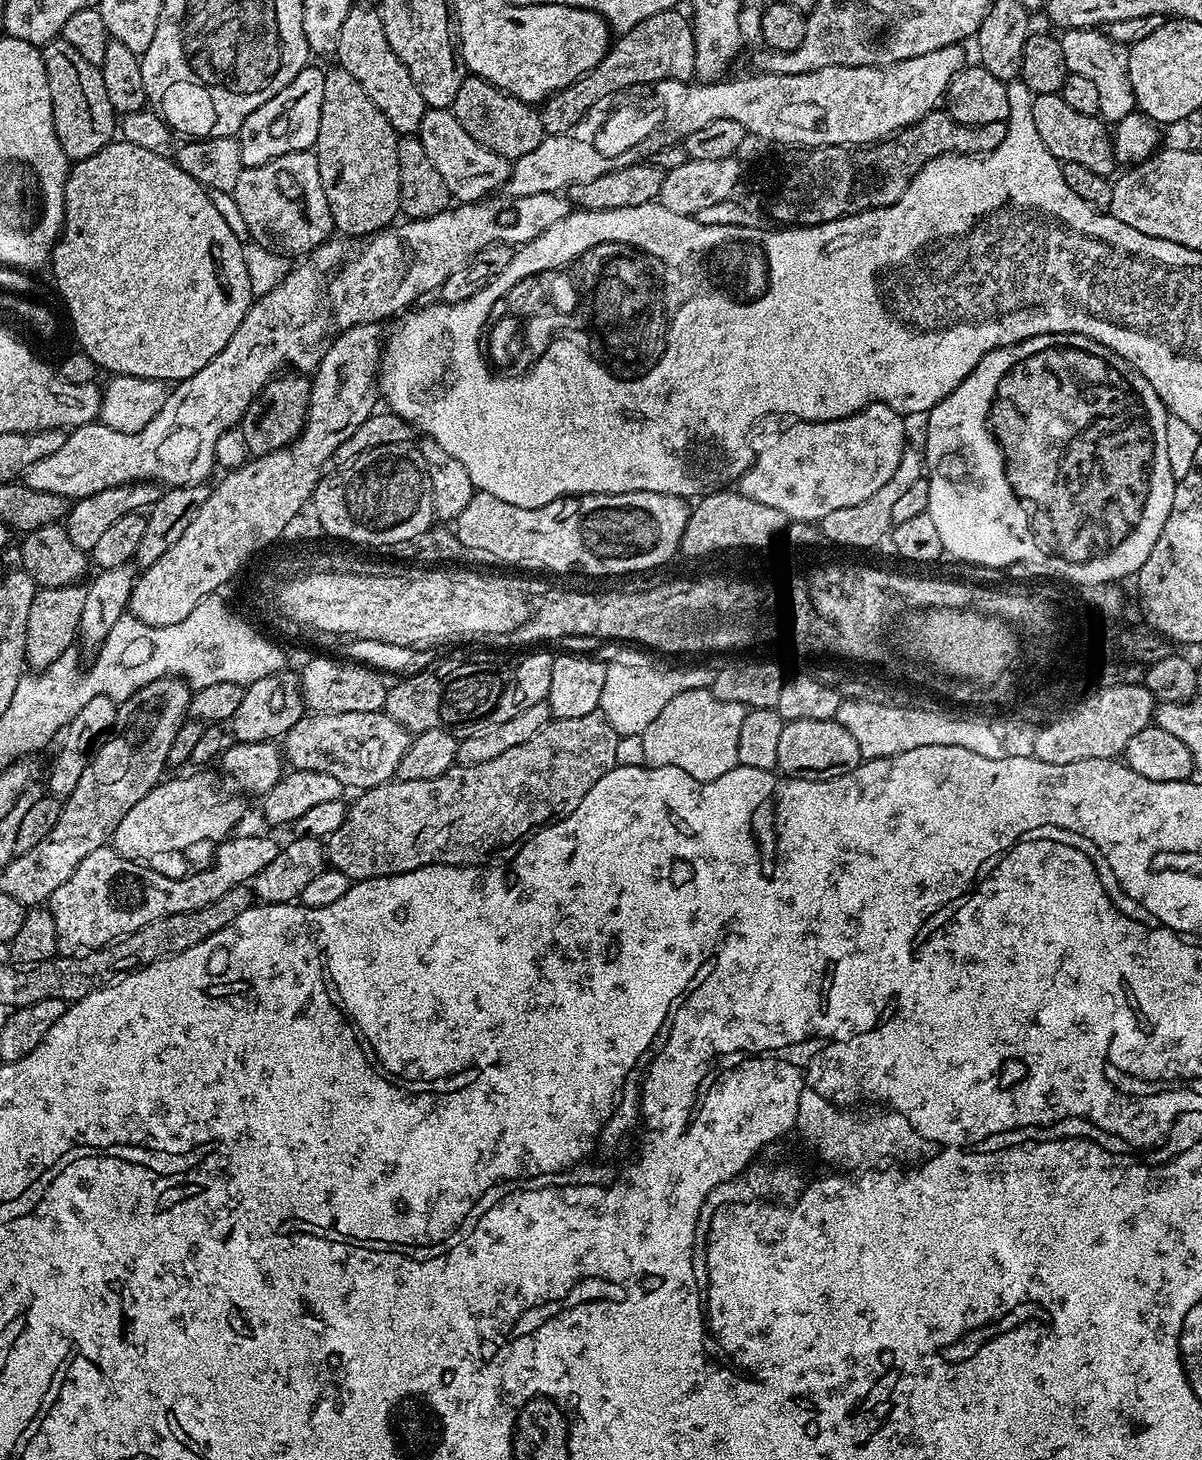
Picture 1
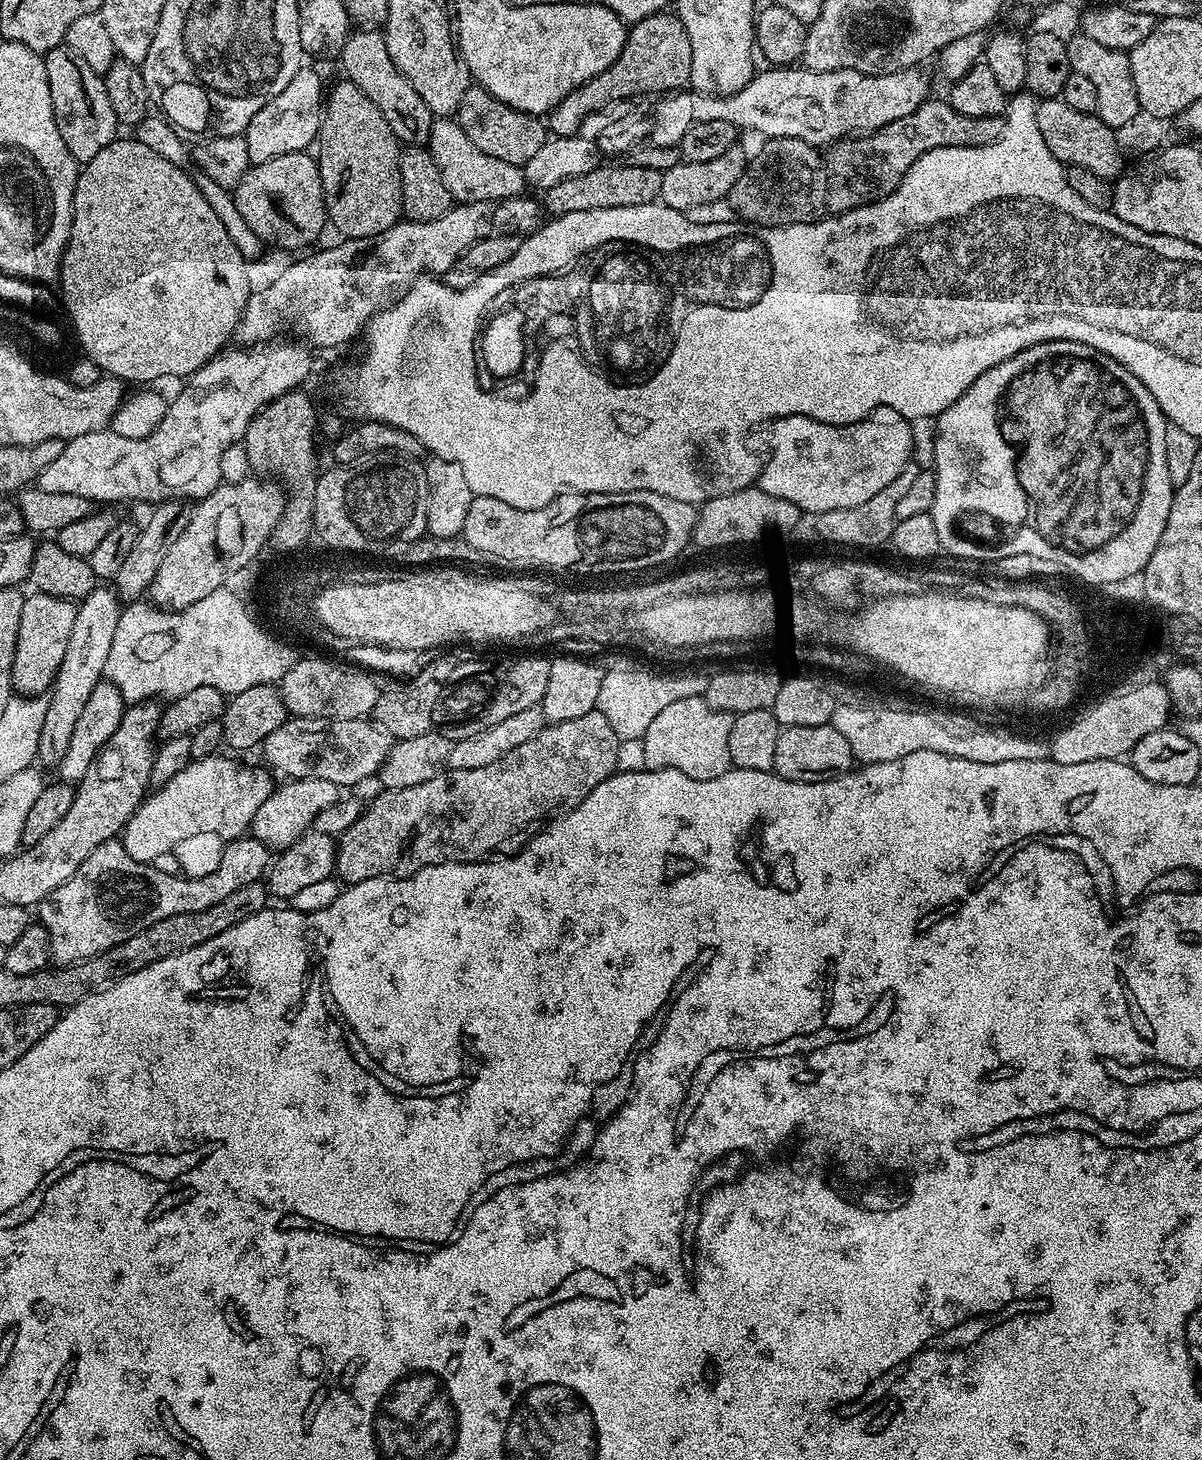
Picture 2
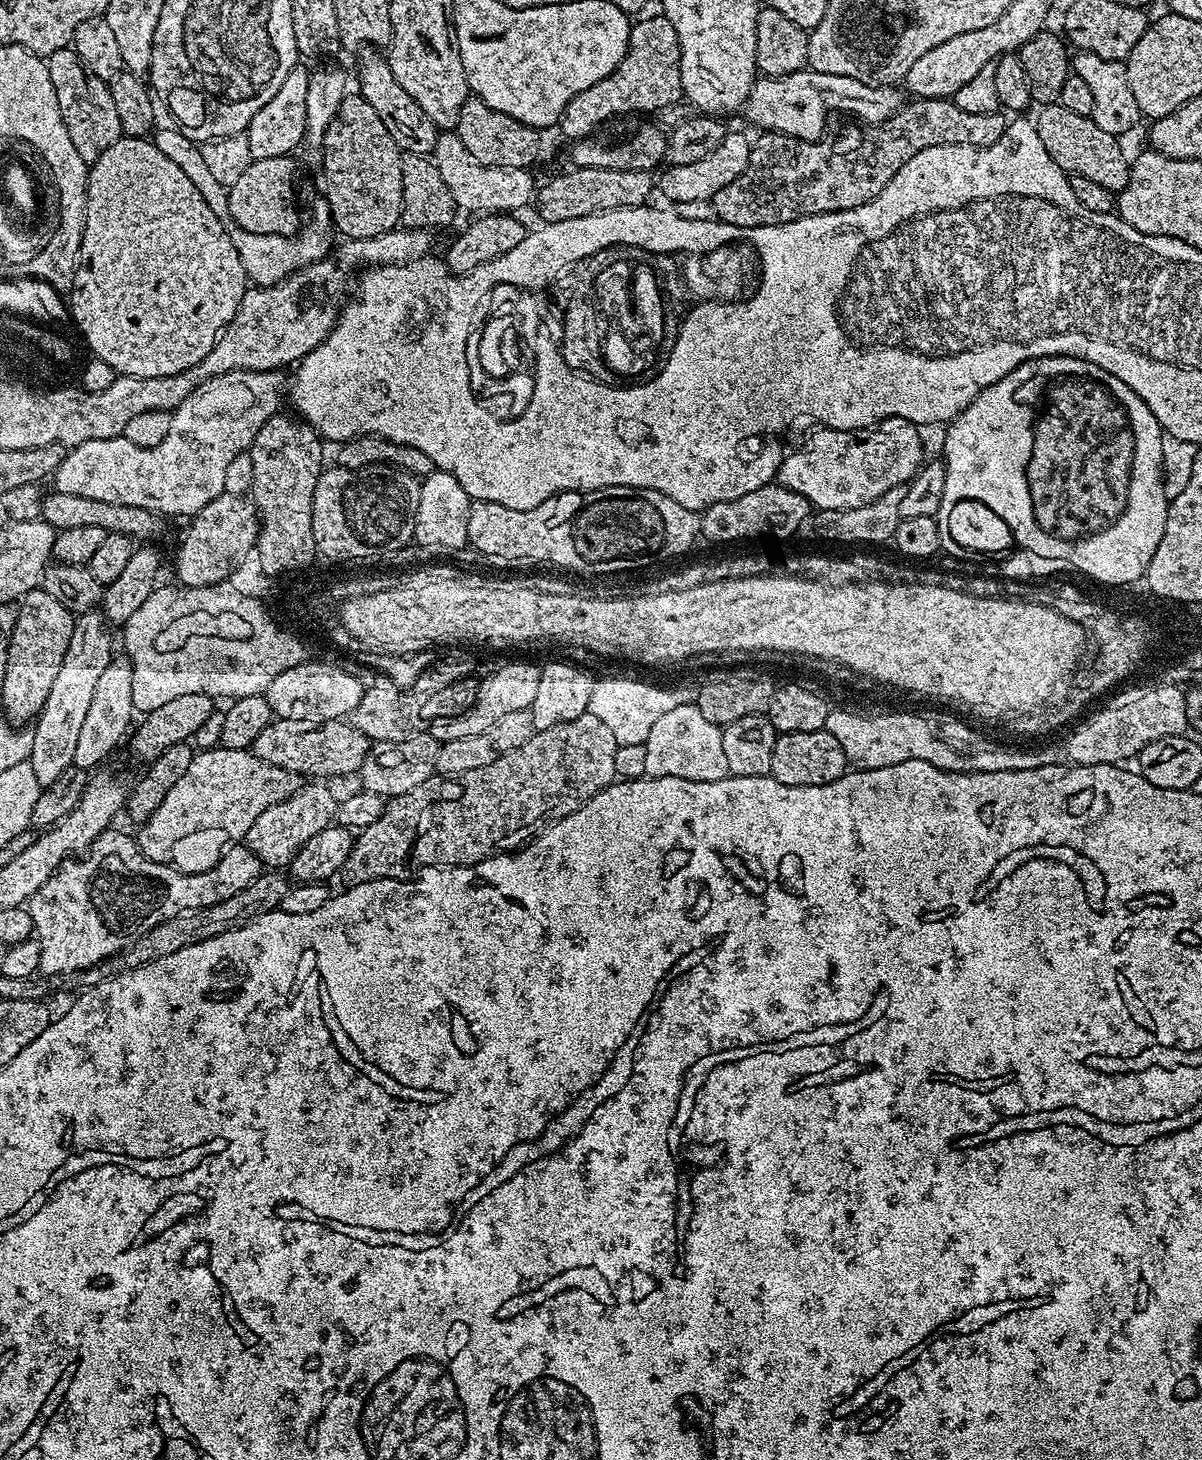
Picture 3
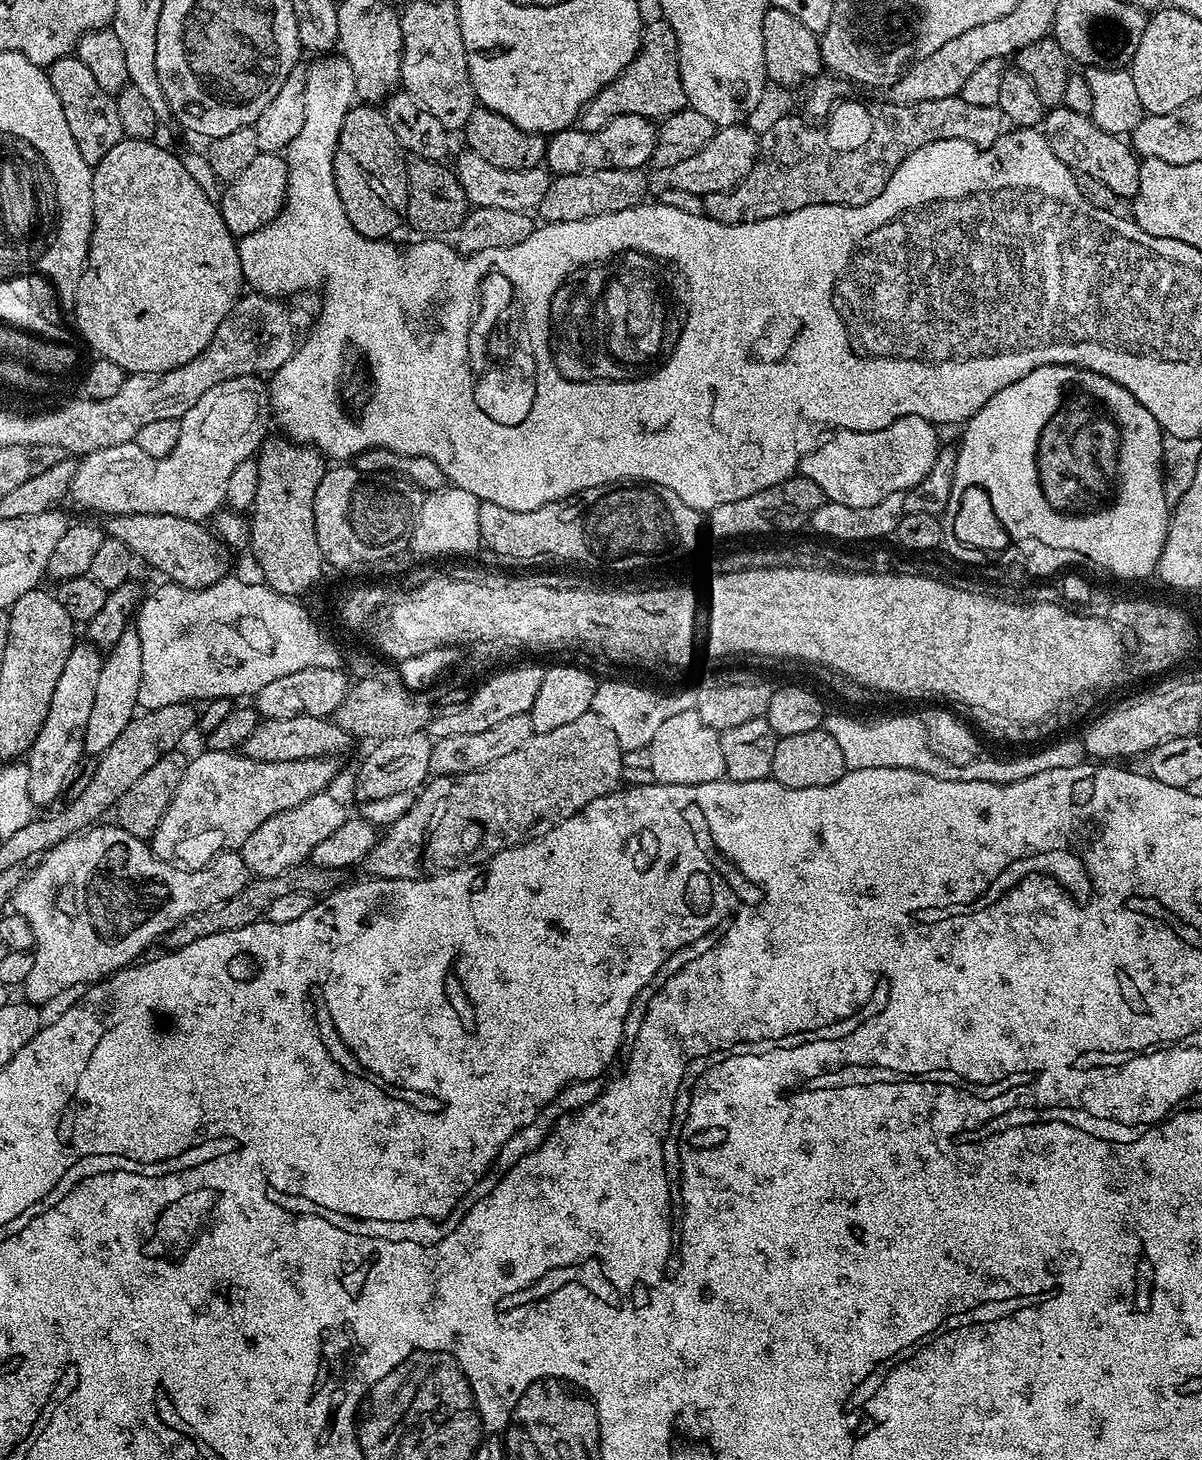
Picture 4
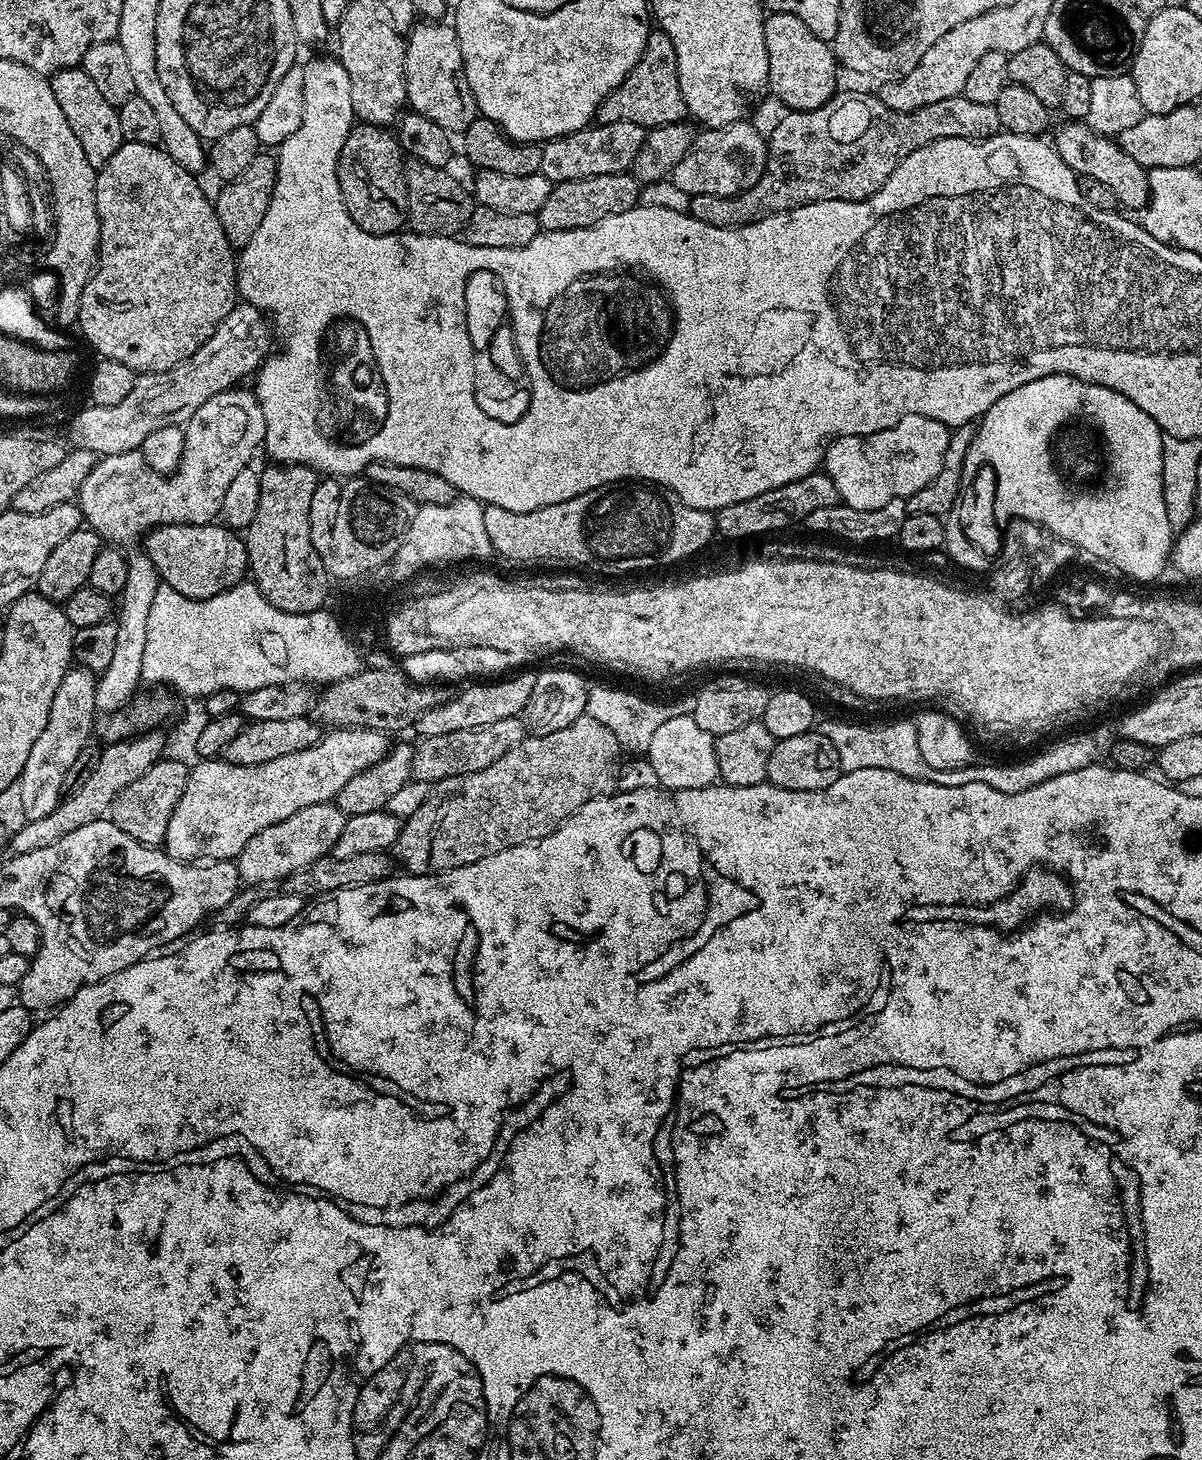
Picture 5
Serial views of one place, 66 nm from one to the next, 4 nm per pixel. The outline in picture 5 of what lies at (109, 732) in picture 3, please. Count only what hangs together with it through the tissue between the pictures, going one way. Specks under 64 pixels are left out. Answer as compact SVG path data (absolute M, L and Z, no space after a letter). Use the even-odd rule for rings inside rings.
M147 551L127 553L128 573L126 586L118 597L118 611L114 619L118 626L118 638L114 645L114 655L110 666L99 673L96 682L96 710L100 714L111 714L129 707L133 696L137 695L144 674L146 654L146 622L150 618L150 606L154 606L154 594L162 586L158 570L150 562Z

